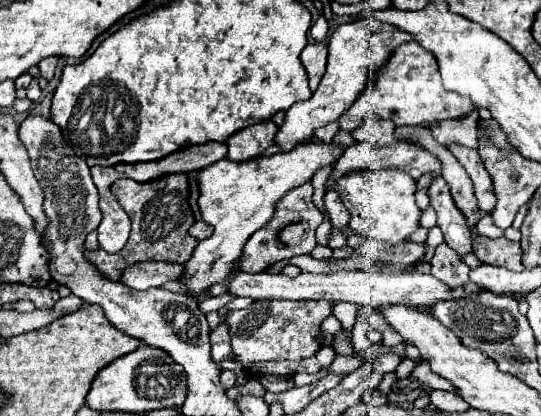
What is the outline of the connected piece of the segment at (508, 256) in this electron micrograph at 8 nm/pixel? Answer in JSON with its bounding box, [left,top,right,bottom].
[473,235,521,271]

